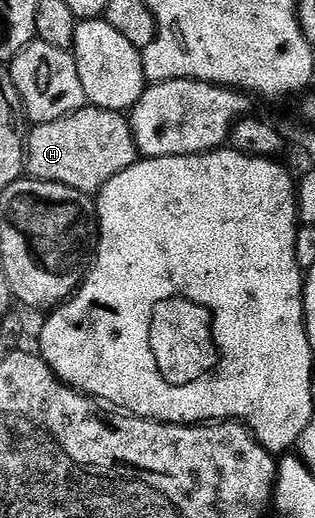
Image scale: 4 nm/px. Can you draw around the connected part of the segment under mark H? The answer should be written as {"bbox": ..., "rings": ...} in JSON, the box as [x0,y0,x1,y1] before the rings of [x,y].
{"bbox":[26,104,138,196],"rings":[[[86,104],[81,110],[75,110],[58,120],[35,123],[26,134],[27,177],[66,184],[89,196],[99,195],[100,189],[110,180],[114,180],[118,172],[126,172],[126,168],[130,168],[137,160],[138,151],[132,123],[119,110],[99,110],[97,106]]]}

